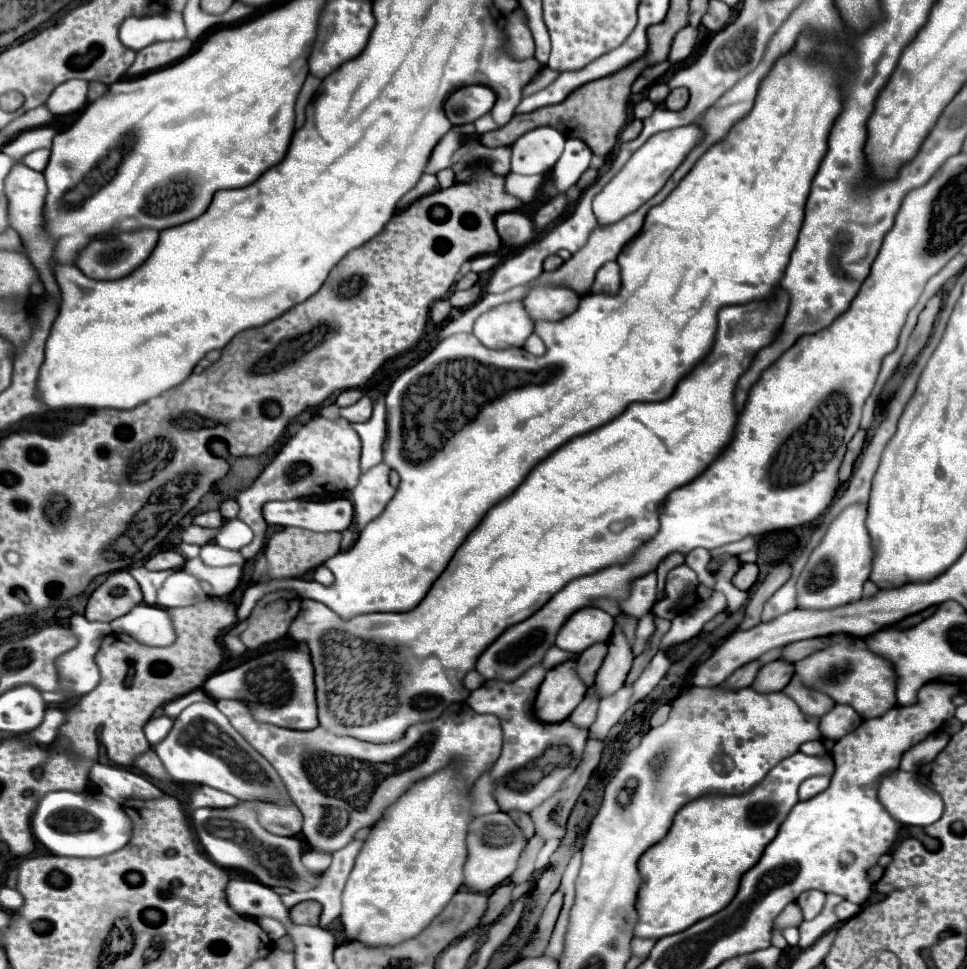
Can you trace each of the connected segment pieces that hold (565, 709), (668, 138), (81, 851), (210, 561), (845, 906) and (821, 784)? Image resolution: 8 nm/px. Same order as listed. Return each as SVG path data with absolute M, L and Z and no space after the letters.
M568 660L548 670L536 698L536 716L542 722L566 720L586 694L586 686L576 672L576 662Z
M690 124L690 126L670 130L670 132L654 134L638 152L632 154L632 158L626 162L626 166L594 198L594 216L598 220L598 226L616 224L624 216L636 212L636 208L646 204L656 192L660 192L660 188L666 184L666 180L682 164L686 154L694 148L694 144L700 138L702 138L702 130L698 128L698 124Z
M50 792L40 800L32 816L32 834L54 856L100 858L128 844L132 824L120 804L104 794Z
M208 542L206 546L202 546L200 560L206 566L228 566L228 564L238 564L238 562L244 564L244 558L240 552L228 552L214 542Z
M844 900L842 904L838 904L836 914L838 914L838 918L840 918L842 922L846 922L846 920L854 918L856 914L860 914L860 906L856 906L856 904L852 904L852 902L846 902L846 900Z
M814 776L814 778L808 778L800 784L800 800L808 800L810 796L816 796L820 794L822 790L826 790L830 784L830 778L828 776Z

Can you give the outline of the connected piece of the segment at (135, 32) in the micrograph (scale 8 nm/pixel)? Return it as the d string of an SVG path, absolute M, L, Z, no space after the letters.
M164 10L158 16L146 18L126 18L120 26L120 42L130 50L142 50L160 40L182 40L186 38L186 28L182 14L174 10Z

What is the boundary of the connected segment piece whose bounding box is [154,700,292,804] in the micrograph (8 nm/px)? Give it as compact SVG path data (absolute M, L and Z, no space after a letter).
M214 700L190 704L174 720L170 734L154 746L154 752L174 782L196 786L204 784L228 792L242 802L264 800L274 804L292 804L278 772L232 728L228 718L216 708Z

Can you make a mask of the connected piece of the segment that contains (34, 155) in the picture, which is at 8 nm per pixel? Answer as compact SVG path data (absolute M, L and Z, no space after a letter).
M36 150L36 152L30 152L28 156L24 156L20 162L24 162L28 168L42 168L48 164L48 158L50 158L50 150Z

